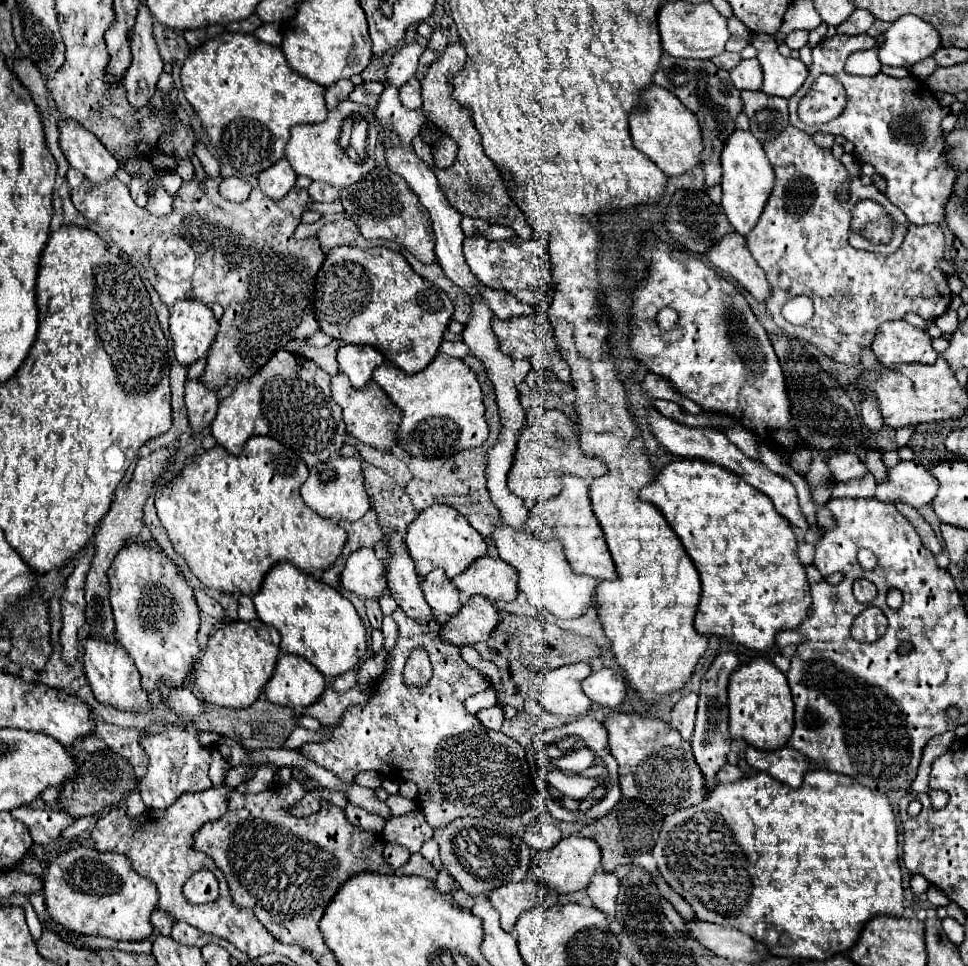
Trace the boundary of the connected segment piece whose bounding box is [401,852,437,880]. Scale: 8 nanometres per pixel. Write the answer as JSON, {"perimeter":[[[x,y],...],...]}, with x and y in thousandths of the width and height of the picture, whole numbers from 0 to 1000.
{"perimeter":[[[433,882],[427,884],[418,896],[414,896],[414,905],[429,905],[429,907],[437,907],[441,911],[451,909],[451,901],[441,890],[437,890],[437,886]]]}

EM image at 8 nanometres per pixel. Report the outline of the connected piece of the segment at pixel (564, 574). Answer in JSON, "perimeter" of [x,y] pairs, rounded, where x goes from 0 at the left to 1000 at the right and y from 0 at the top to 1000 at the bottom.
{"perimeter":[[[518,542],[509,551],[509,559],[515,571],[515,578],[528,584],[536,596],[535,611],[543,617],[548,625],[549,640],[565,642],[574,646],[576,642],[594,642],[604,636],[608,627],[615,625],[615,609],[619,600],[611,596],[598,596],[590,590],[582,565],[575,559],[559,559],[549,551],[534,551],[528,545]]]}

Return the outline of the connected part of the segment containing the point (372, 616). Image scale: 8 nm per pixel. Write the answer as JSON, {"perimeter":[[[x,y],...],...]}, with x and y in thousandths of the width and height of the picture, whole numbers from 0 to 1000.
{"perimeter":[[[377,621],[377,629],[379,629],[379,638],[385,650],[394,650],[394,642],[396,642],[396,634],[392,629],[389,621]]]}

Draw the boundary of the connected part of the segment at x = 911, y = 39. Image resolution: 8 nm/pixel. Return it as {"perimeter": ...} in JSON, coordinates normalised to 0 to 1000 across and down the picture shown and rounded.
{"perimeter":[[[937,14],[923,23],[914,33],[914,43],[908,50],[908,62],[918,68],[941,70],[943,66],[964,58],[970,48],[972,37],[968,31],[949,17]]]}

